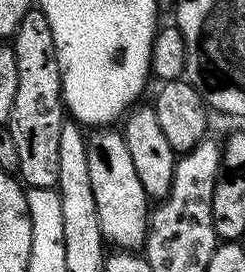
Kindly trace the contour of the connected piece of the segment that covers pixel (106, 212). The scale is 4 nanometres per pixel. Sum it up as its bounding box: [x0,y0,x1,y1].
[87,127,150,251]

